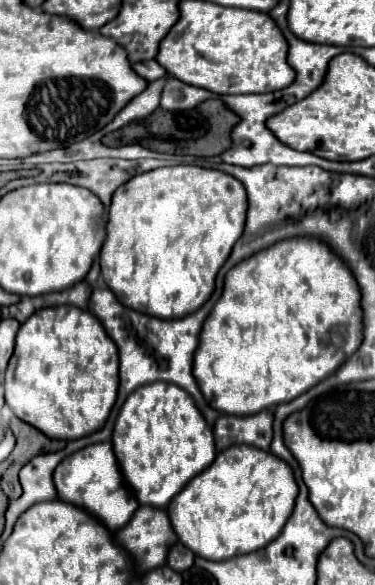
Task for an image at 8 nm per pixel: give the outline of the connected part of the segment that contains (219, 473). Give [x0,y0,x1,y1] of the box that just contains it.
[168,444,298,560]

